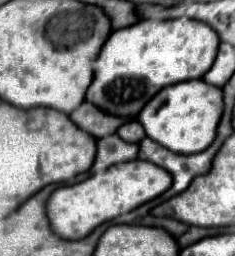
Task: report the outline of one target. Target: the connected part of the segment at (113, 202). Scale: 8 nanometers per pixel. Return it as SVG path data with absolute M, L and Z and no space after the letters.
M131 160L115 164L101 174L93 174L87 180L73 186L59 186L47 200L47 218L53 234L65 240L81 240L93 228L109 222L121 214L135 210L137 206L161 196L171 186L171 174L151 162Z

